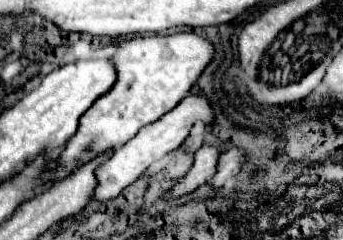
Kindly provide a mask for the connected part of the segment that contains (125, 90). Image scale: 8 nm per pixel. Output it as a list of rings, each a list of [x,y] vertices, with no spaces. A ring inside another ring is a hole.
[[[197,34],[137,36],[133,40],[113,40],[113,44],[117,50],[111,54],[111,62],[117,72],[117,82],[81,116],[77,132],[67,140],[59,156],[53,160],[55,178],[51,182],[67,178],[73,170],[89,160],[123,146],[137,134],[139,128],[173,110],[213,56],[211,44]]]

